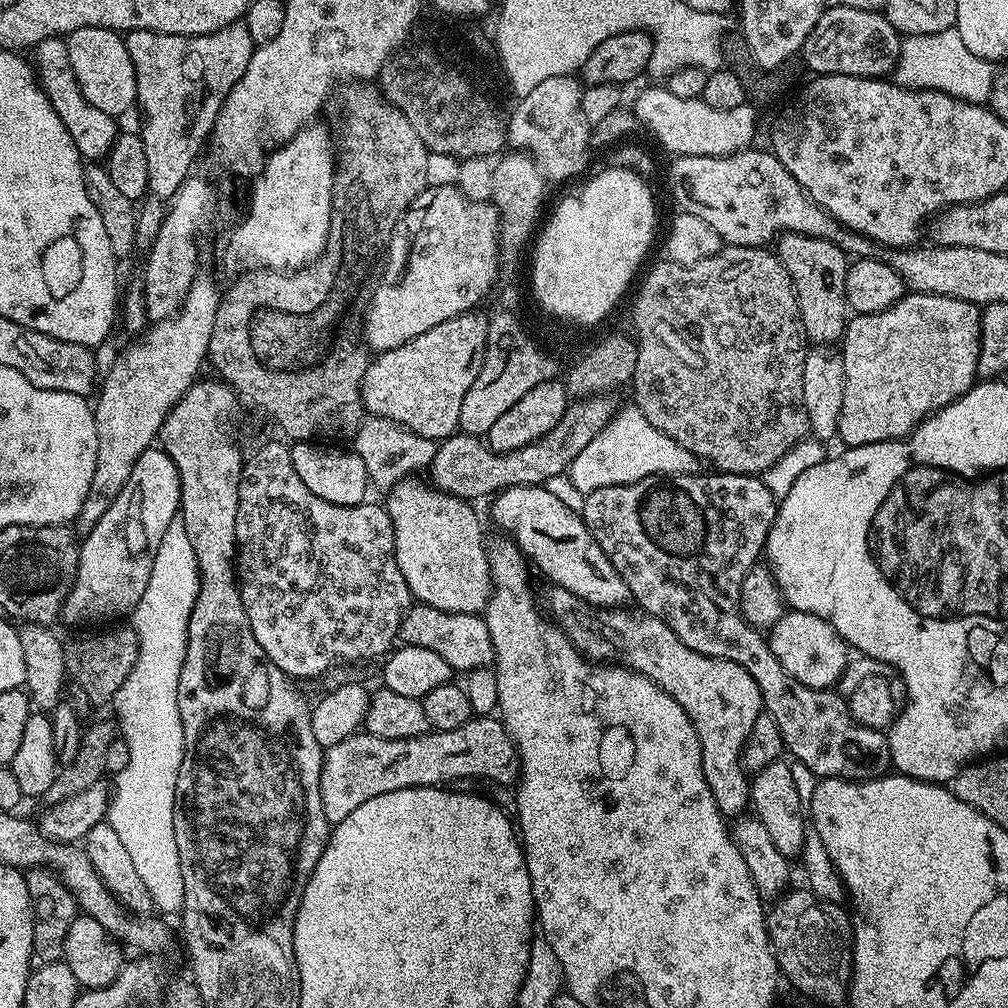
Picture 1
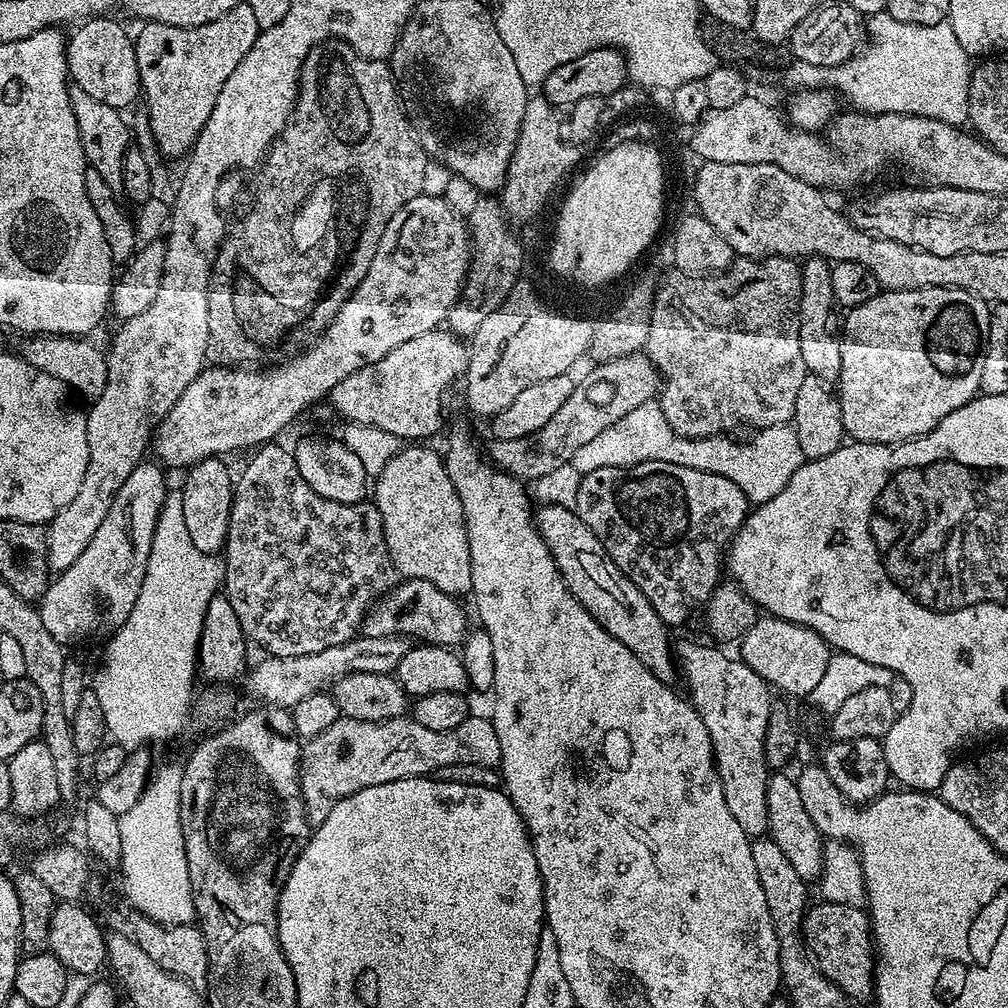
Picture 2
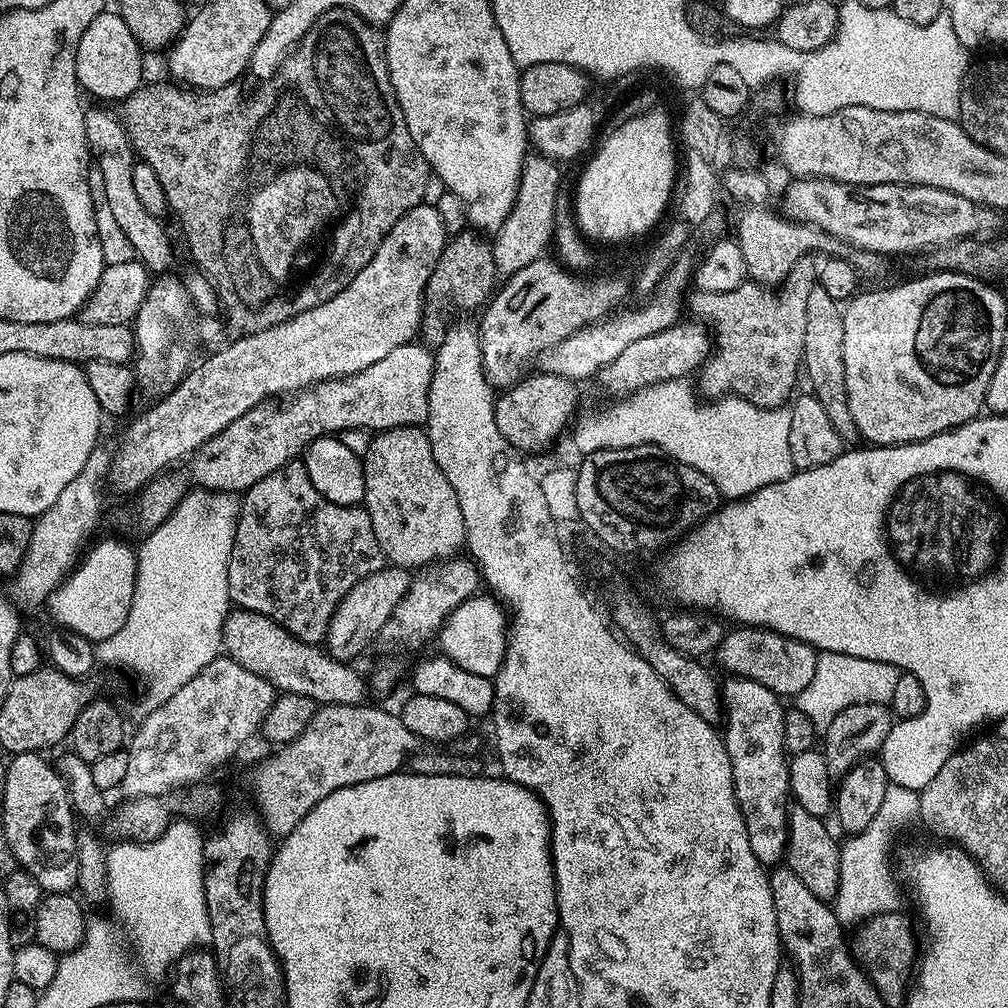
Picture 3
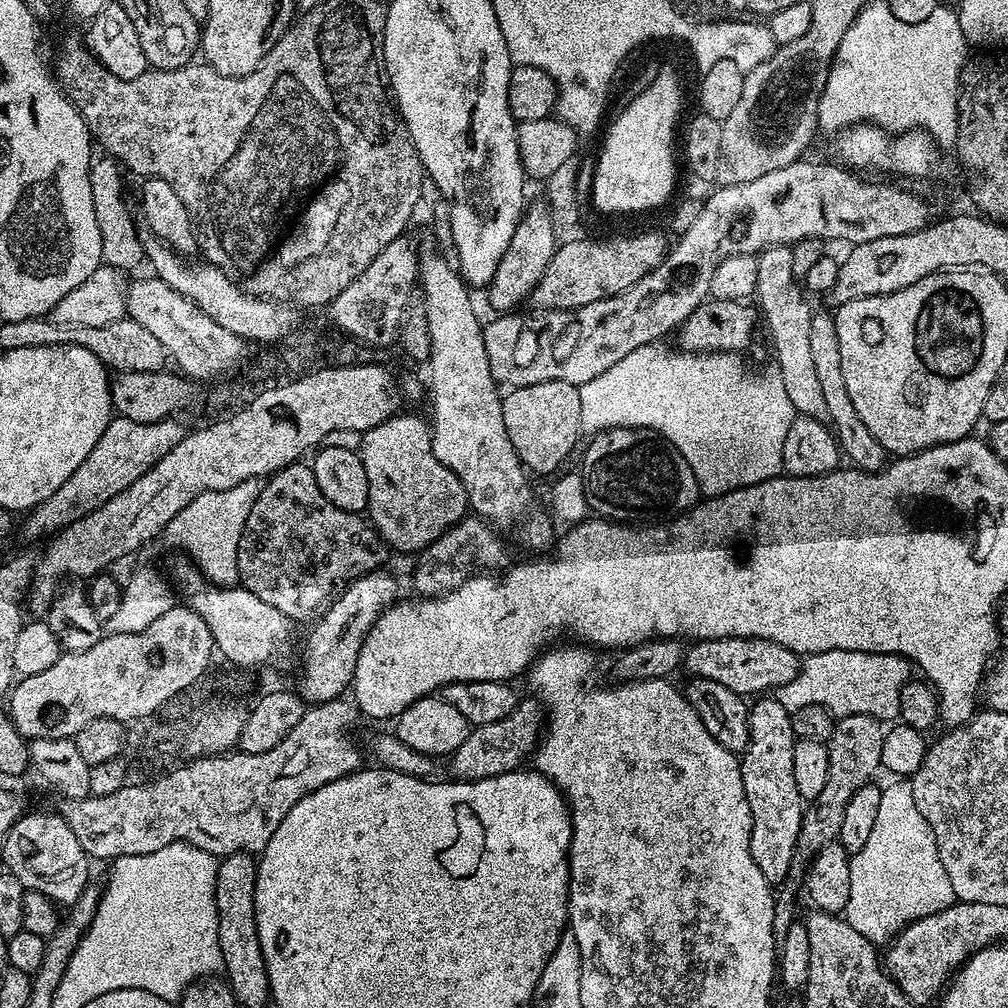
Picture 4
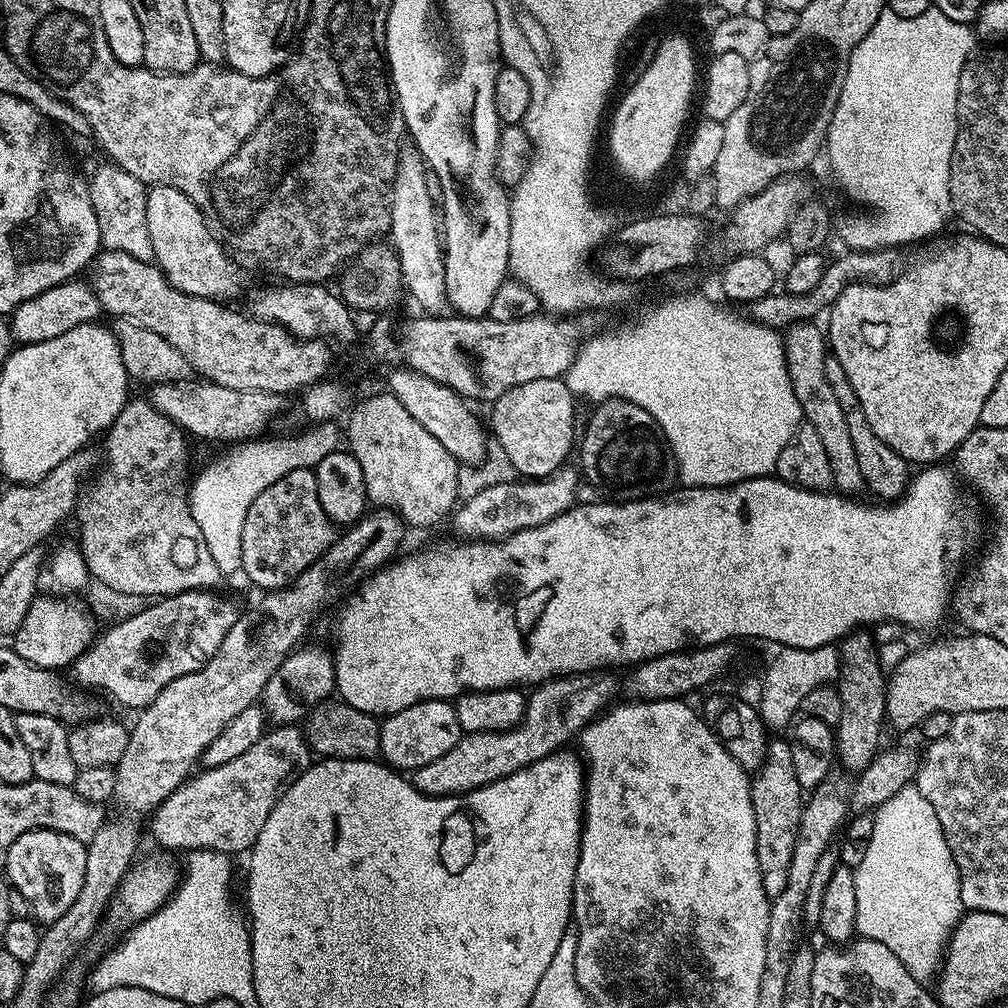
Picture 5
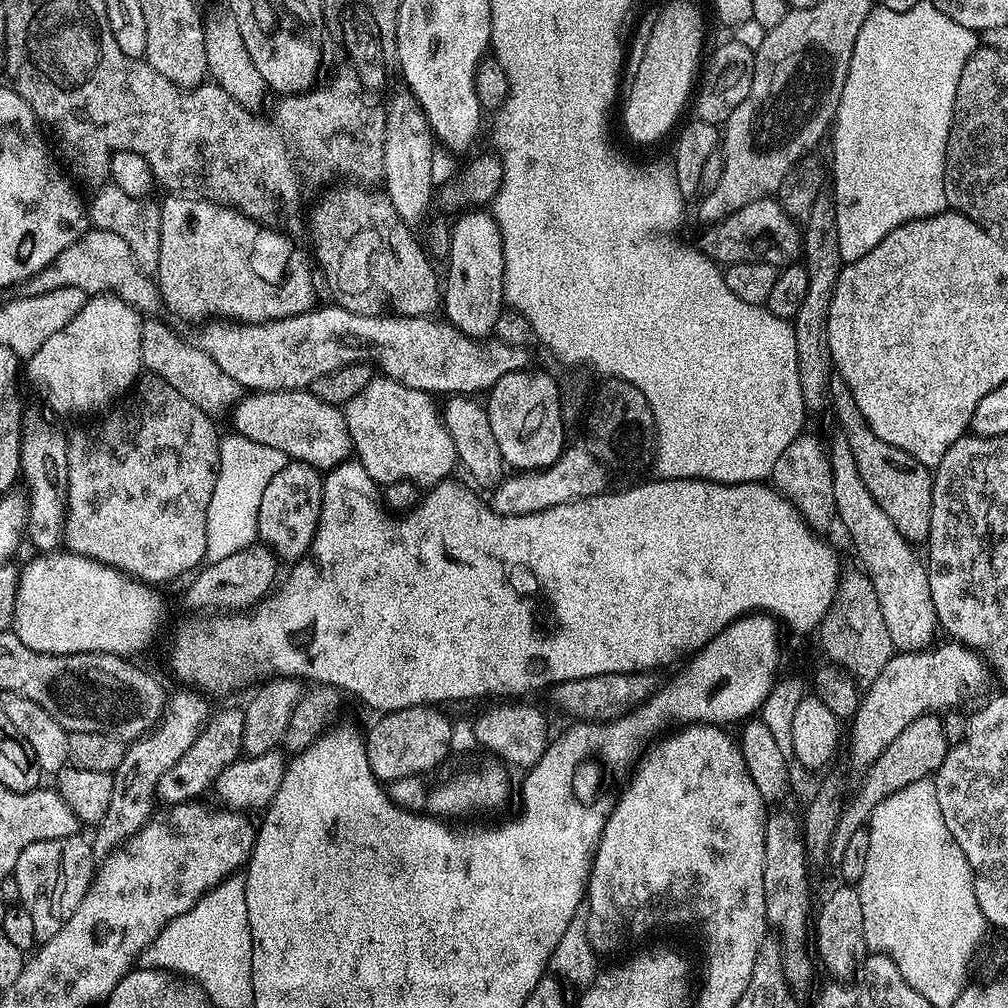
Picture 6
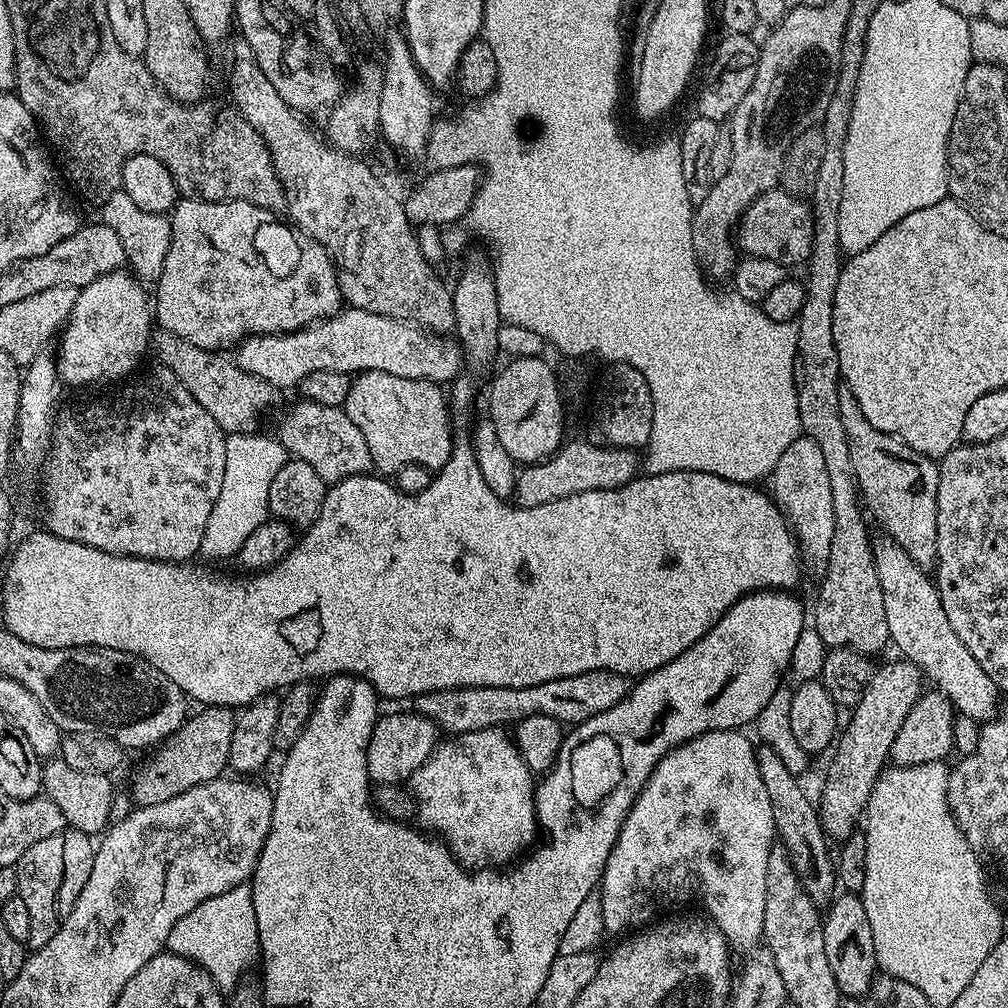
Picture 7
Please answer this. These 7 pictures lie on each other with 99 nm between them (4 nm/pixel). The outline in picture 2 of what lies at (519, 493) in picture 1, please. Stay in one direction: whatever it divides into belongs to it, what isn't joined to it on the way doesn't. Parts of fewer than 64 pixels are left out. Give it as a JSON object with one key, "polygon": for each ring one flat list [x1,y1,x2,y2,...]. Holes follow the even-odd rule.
{"polygon":[[552,502,545,508,537,507,534,519,560,576,581,606,612,637,618,638,659,681,669,686,675,685,678,666,674,646,670,642,669,625,662,622,642,590,614,565,590,526,582,522,575,509,564,509,559,502]]}

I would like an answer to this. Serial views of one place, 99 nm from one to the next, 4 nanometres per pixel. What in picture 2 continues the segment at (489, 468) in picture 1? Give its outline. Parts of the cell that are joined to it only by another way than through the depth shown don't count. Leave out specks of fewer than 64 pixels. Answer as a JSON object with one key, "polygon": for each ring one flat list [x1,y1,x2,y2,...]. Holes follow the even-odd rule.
{"polygon":[[643,351,597,363,584,377,576,380,570,398,566,398,566,403,546,426,534,430,534,434,522,434,522,438,493,439,486,451,487,459,501,472,509,472,521,482,540,480,543,476,555,477,562,466,572,463,574,454,578,454,586,442,594,442,602,430,614,426,618,418,626,418,630,410,638,410,638,406,655,401,661,387,660,371]]}

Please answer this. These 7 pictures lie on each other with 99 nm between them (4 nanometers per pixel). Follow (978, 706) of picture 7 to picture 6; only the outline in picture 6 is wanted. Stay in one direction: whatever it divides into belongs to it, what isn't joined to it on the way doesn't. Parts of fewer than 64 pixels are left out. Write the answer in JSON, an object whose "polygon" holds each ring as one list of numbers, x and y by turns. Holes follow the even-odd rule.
{"polygon":[[839,430,826,440,826,451,830,462,830,478,834,478,834,506,836,507,835,519,844,523,852,544,856,547,856,556,864,563,863,571,870,578,874,590,878,594,878,606,882,610,882,618,886,622,886,630,890,630,890,642,896,652,918,652,933,643,932,635,938,632,936,611,928,585,928,570,923,559,916,557,913,545,890,522,890,514,874,502,874,494,866,490,866,482,862,482,862,474,858,474,858,462,854,462,854,453,850,450,850,442,846,434]]}

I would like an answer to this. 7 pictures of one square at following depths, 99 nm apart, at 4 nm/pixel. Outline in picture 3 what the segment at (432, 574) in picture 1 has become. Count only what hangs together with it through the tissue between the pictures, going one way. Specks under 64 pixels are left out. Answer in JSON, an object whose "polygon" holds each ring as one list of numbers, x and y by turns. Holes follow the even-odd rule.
{"polygon":[[423,427,388,428,375,433,369,439,368,450,362,459,366,478,362,504,368,509,370,522,374,526,374,538,378,538,378,546,384,551,385,561,389,565,419,570,453,559,459,553,456,551,465,547,462,506,458,506,458,494,454,494,454,486,446,482,446,474,438,470,438,462,434,462,428,434]]}

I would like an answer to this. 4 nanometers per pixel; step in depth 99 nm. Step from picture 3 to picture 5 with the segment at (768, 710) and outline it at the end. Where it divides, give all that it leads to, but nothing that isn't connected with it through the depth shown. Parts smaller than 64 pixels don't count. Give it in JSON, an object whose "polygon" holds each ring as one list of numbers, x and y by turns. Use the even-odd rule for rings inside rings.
{"polygon":[[769,739,766,758,751,781,750,798,754,802,758,870,762,874,762,886,771,898,786,890,786,878,790,871,790,858,794,858,794,842,802,807,802,789,798,774,794,774,794,754,787,739]]}

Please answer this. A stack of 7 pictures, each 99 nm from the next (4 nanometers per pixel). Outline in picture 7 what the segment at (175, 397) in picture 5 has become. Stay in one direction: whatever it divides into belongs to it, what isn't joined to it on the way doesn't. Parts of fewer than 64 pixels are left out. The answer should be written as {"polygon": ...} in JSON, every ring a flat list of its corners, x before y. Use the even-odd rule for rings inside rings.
{"polygon":[[297,399,297,404,280,420,278,439,288,453,302,462,314,466,318,478,331,486,351,476,363,476,373,471,370,446,362,438,362,430,350,422,343,407,322,406,317,402]]}

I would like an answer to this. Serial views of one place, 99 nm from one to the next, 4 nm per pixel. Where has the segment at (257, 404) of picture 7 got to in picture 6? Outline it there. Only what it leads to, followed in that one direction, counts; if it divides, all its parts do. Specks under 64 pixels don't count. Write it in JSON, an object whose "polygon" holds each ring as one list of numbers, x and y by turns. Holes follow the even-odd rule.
{"polygon":[[148,318,140,325,140,363,151,375,162,378,182,394,194,406,198,406,209,414,217,414,223,408,229,409,235,405,242,395,242,389,230,374,219,368,218,362,206,354,199,343,183,340,175,336,160,320]]}

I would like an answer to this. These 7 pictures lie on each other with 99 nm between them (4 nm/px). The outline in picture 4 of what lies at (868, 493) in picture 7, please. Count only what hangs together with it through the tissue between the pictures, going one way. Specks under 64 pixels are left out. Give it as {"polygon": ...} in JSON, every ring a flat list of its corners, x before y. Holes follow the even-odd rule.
{"polygon":[[813,311,810,318,810,351,818,379,822,381,822,394,826,397,826,410,830,427,840,445,840,451,848,456,853,465,862,472,878,472,889,463,890,453,866,430,862,418,858,418,858,410,854,410,854,402,850,402,850,394,846,394,846,378,842,375,842,349,838,346,838,330,836,317,831,311]]}

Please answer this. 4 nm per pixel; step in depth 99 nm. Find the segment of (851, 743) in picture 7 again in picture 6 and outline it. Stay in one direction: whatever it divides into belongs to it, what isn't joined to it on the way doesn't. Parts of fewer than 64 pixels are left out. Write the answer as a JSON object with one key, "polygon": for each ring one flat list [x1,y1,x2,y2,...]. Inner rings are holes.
{"polygon":[[937,643,918,652,896,652,890,658,890,662,886,662,882,674,878,674,878,678,874,678,874,682,867,685,856,715,850,722,850,725,852,724,852,756,861,766,874,763,886,750,886,746,890,746,890,742,894,742,894,738,898,738,898,734,902,734,902,730,906,730,906,726,910,726,910,722,914,722,919,716,939,713,941,711,939,708,952,708,955,704,962,703,967,696,974,695,983,686,989,669,981,653,964,644,947,643,940,645]]}

